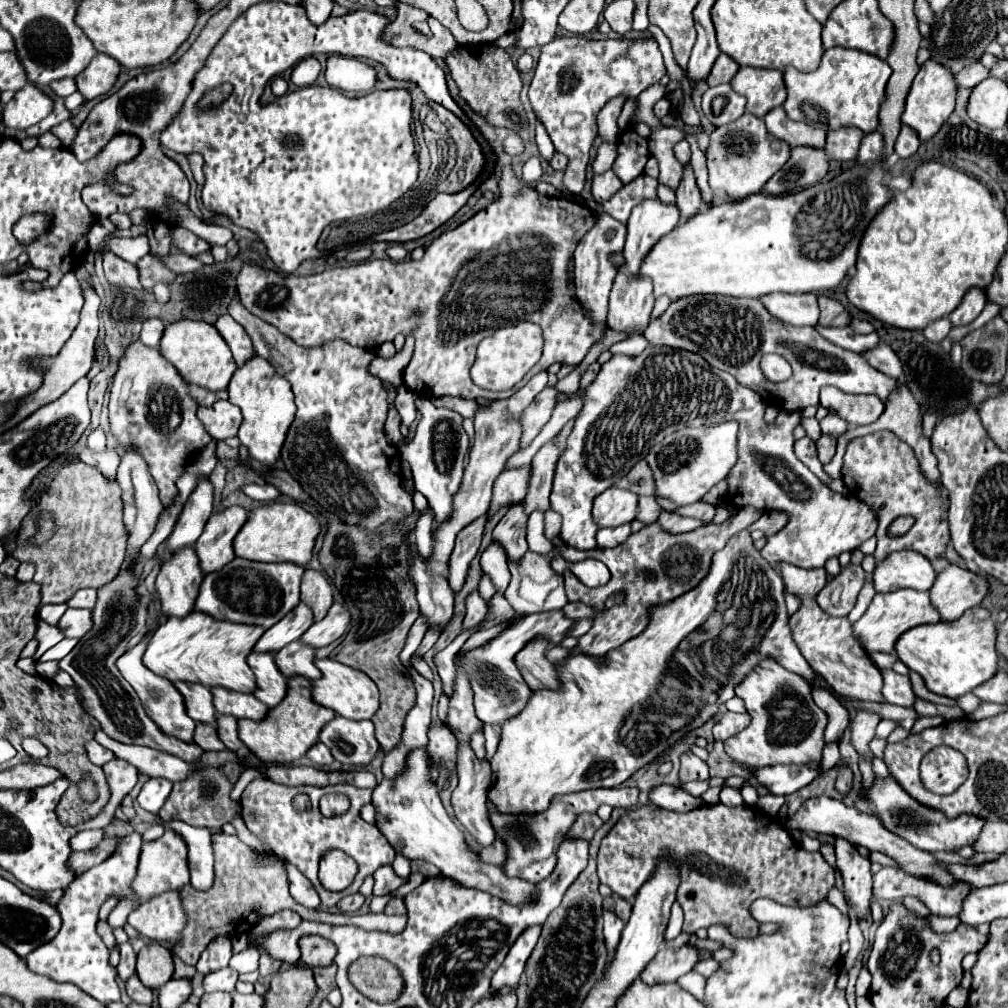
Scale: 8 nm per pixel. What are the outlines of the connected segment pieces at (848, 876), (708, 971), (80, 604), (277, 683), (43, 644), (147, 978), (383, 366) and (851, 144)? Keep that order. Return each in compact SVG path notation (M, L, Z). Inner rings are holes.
M843 838L835 840L835 854L837 854L837 868L845 882L845 898L851 902L857 918L863 920L869 914L869 900L871 900L871 862L857 852L857 846L845 842Z
M708 958L699 961L694 970L705 977L709 977L716 972L719 967L720 963L718 961L714 960L713 958Z
M79 590L67 604L73 606L73 608L89 608L89 610L93 610L95 600L97 600L95 590Z
M251 652L247 662L257 676L257 690L253 694L269 708L277 706L287 694L287 678L277 670L273 652Z
M41 620L39 628L37 628L37 640L39 640L39 646L33 660L37 661L51 646L55 646L57 642L61 642L65 636L61 636L59 628L55 626L49 626L47 622Z
M161 944L145 946L137 956L137 976L151 990L163 986L173 976L173 954Z
M409 335L405 339L403 350L397 352L395 356L391 356L391 358L375 356L373 362L369 364L369 372L373 376L381 378L385 384L391 384L391 386L403 384L403 370L413 356L413 344L415 344L415 338L413 335Z
M853 126L829 130L825 152L831 160L853 160L857 156L861 138L863 138L863 132Z

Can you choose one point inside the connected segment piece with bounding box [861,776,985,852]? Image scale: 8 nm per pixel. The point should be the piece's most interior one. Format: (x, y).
(929, 829)

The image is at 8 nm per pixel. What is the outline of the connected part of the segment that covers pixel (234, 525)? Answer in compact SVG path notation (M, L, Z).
M231 506L223 512L215 512L209 518L201 538L195 544L205 574L221 570L235 558L233 538L239 534L241 524L247 522L247 516L249 510L243 506Z

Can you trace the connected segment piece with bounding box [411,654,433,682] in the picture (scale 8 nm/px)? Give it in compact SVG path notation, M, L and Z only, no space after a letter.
M413 654L413 656L411 656L411 666L413 666L423 678L427 678L429 682L433 682L433 670L427 666L427 662L425 662L421 656Z

